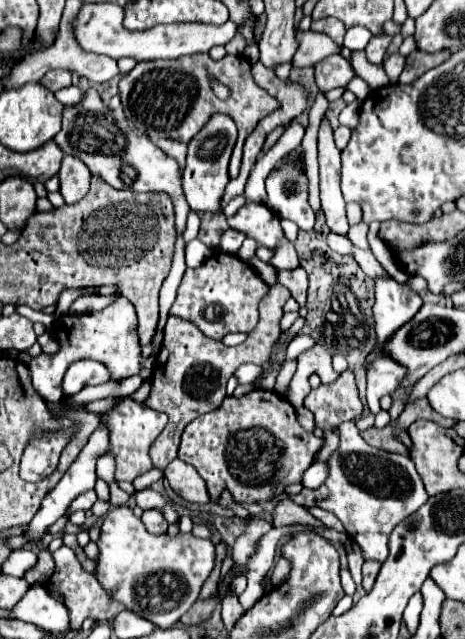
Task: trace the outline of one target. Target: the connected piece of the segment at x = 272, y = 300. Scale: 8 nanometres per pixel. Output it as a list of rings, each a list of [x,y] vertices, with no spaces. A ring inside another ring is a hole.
[[[274,283],[260,301],[258,325],[248,333],[248,339],[236,347],[226,347],[220,341],[204,337],[204,333],[200,333],[196,325],[190,325],[190,321],[182,321],[180,317],[174,315],[168,317],[168,323],[164,327],[164,341],[152,369],[150,379],[152,389],[148,399],[144,401],[148,407],[168,415],[166,429],[158,435],[158,439],[150,447],[150,457],[156,469],[164,471],[168,463],[178,457],[180,435],[184,427],[198,415],[214,411],[222,403],[222,399],[226,397],[226,381],[242,363],[256,363],[256,365],[266,363],[270,349],[280,335],[278,323],[282,317],[282,307],[288,299],[290,299],[288,289]]]

